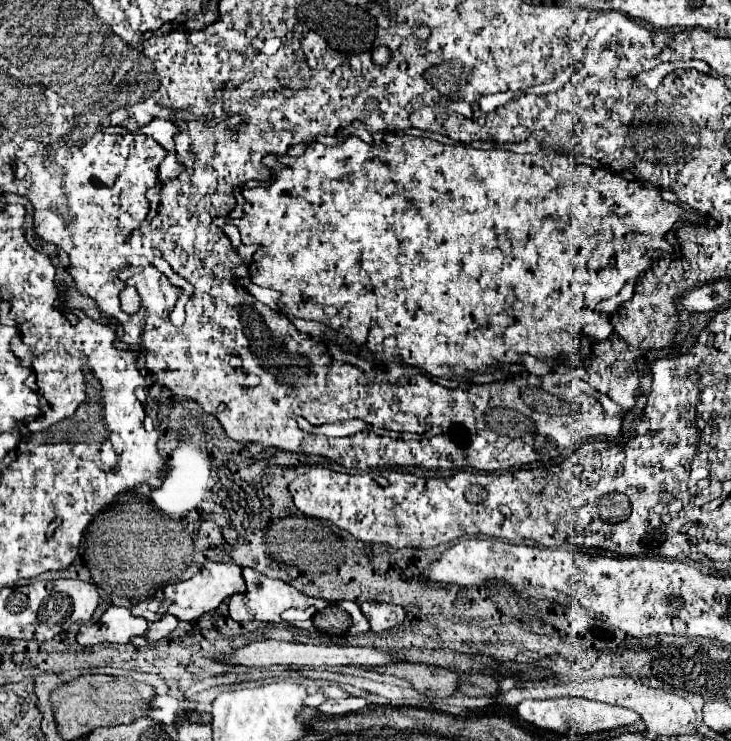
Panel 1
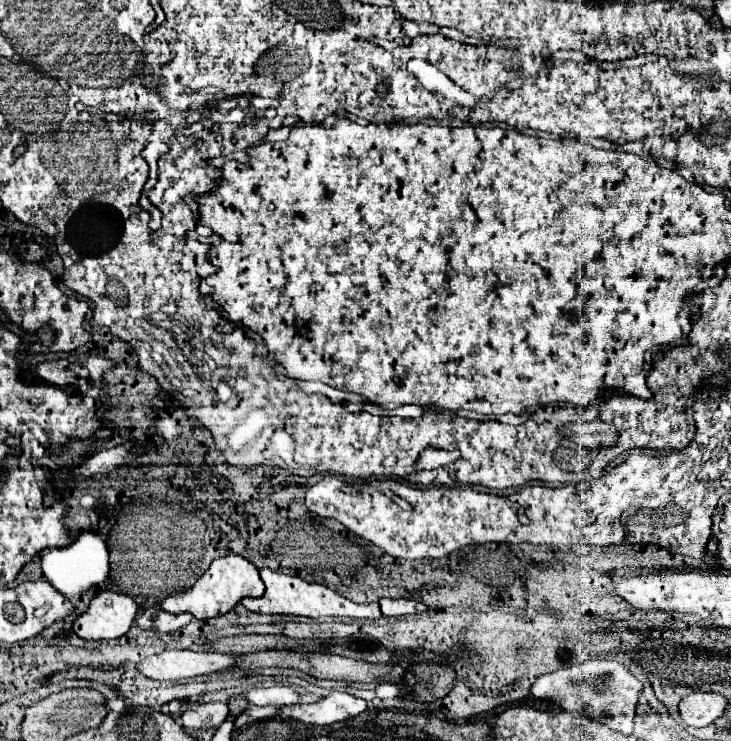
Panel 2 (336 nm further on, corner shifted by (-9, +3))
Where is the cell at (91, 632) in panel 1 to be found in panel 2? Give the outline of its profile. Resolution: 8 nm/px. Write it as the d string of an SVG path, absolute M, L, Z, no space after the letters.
M98 592L72 628L84 640L112 640L124 636L136 616L136 602L120 592Z

